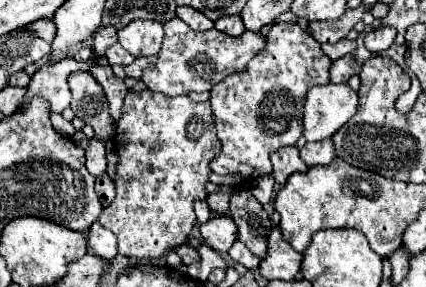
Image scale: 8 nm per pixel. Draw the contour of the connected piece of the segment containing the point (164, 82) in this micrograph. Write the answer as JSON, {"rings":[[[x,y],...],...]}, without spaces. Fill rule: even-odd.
{"rings":[[[173,17],[165,21],[165,39],[161,45],[161,51],[157,55],[155,65],[143,69],[141,81],[151,91],[161,91],[169,97],[175,95],[187,95],[191,91],[211,91],[211,87],[225,77],[229,77],[233,71],[245,69],[251,55],[263,49],[265,41],[255,31],[245,31],[241,37],[229,37],[217,29],[197,33],[189,29],[179,17]]]}

